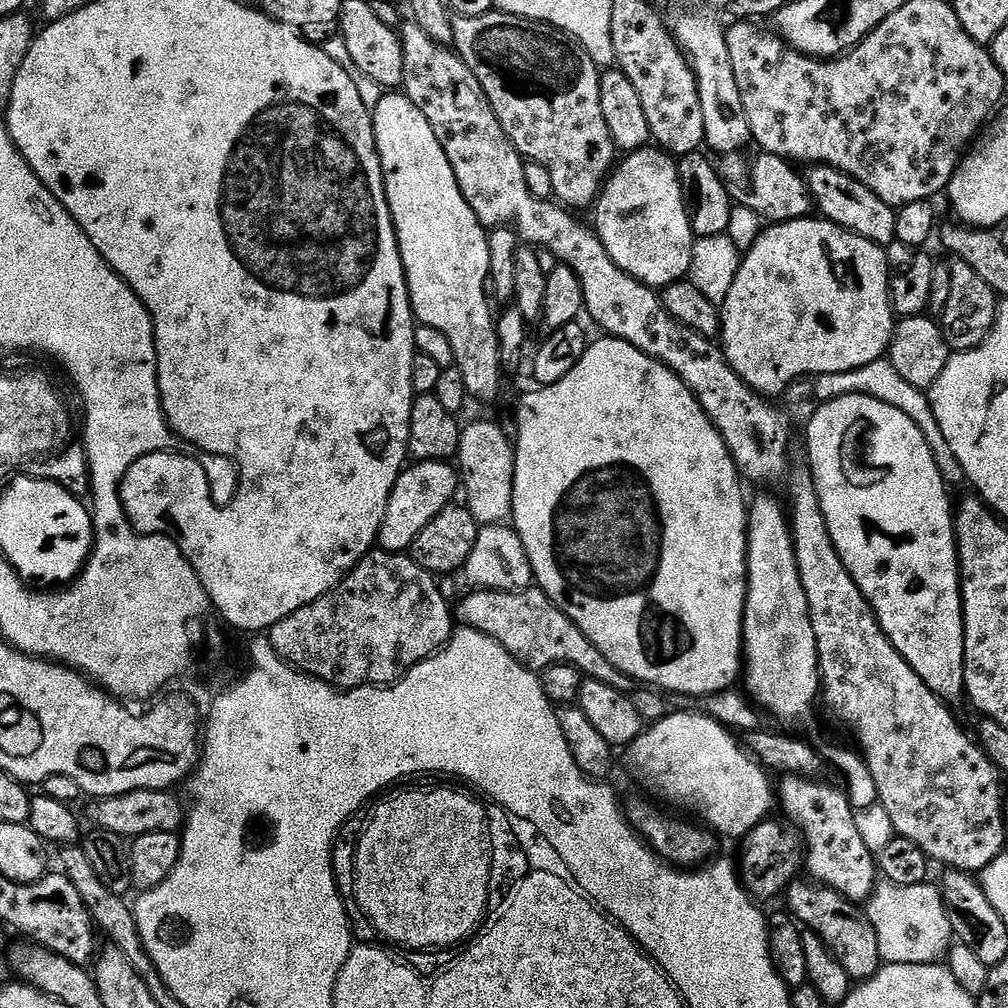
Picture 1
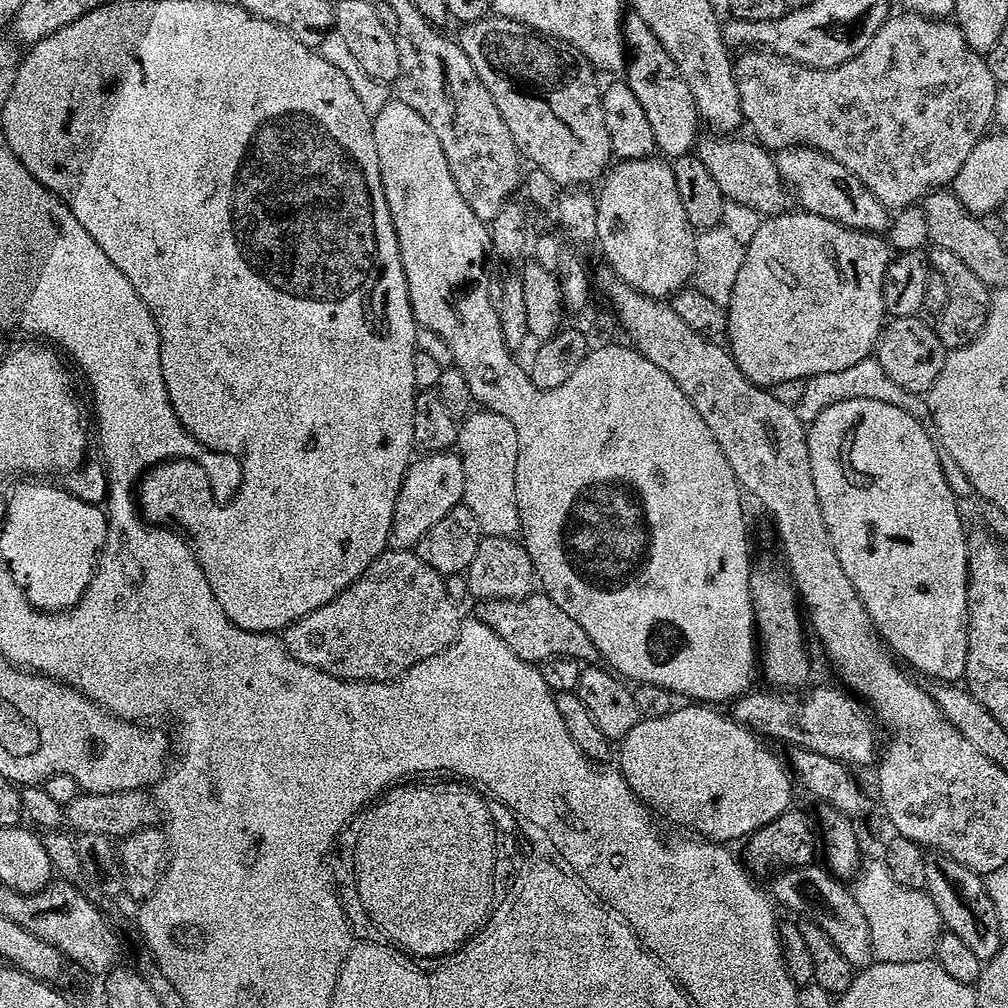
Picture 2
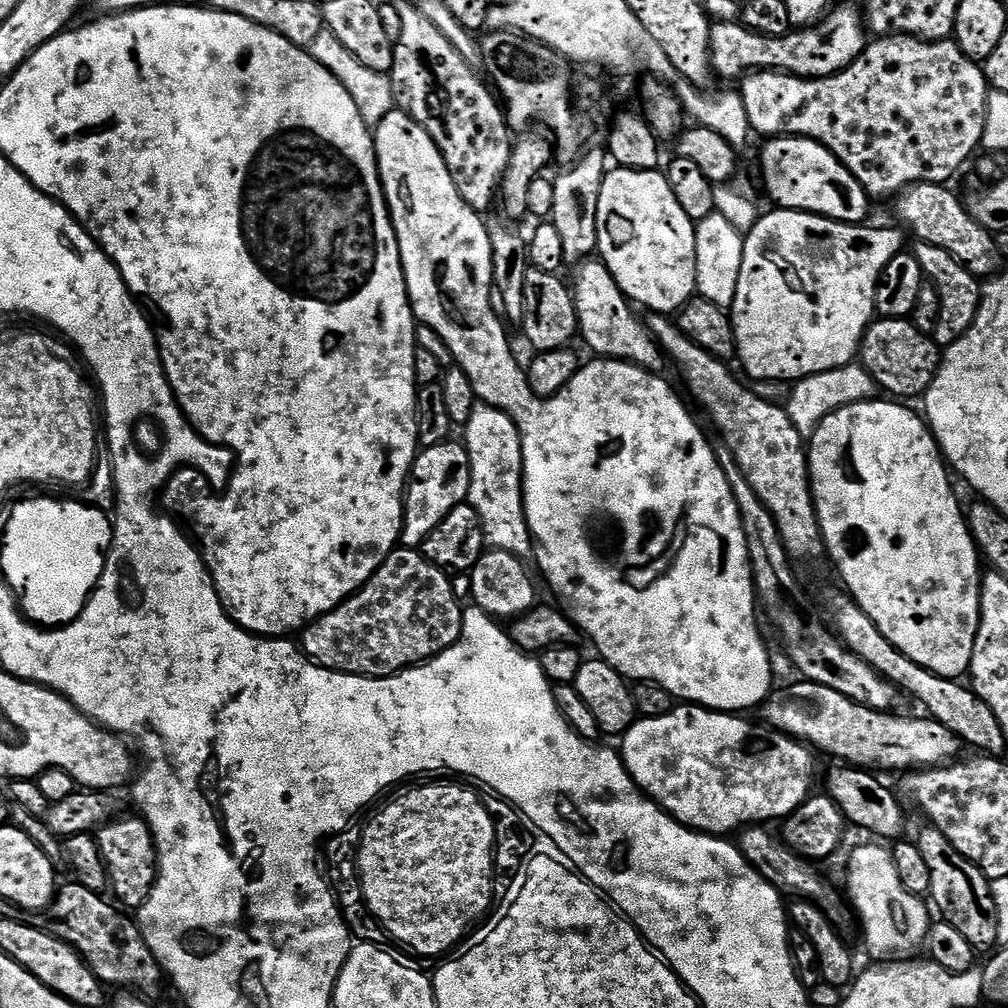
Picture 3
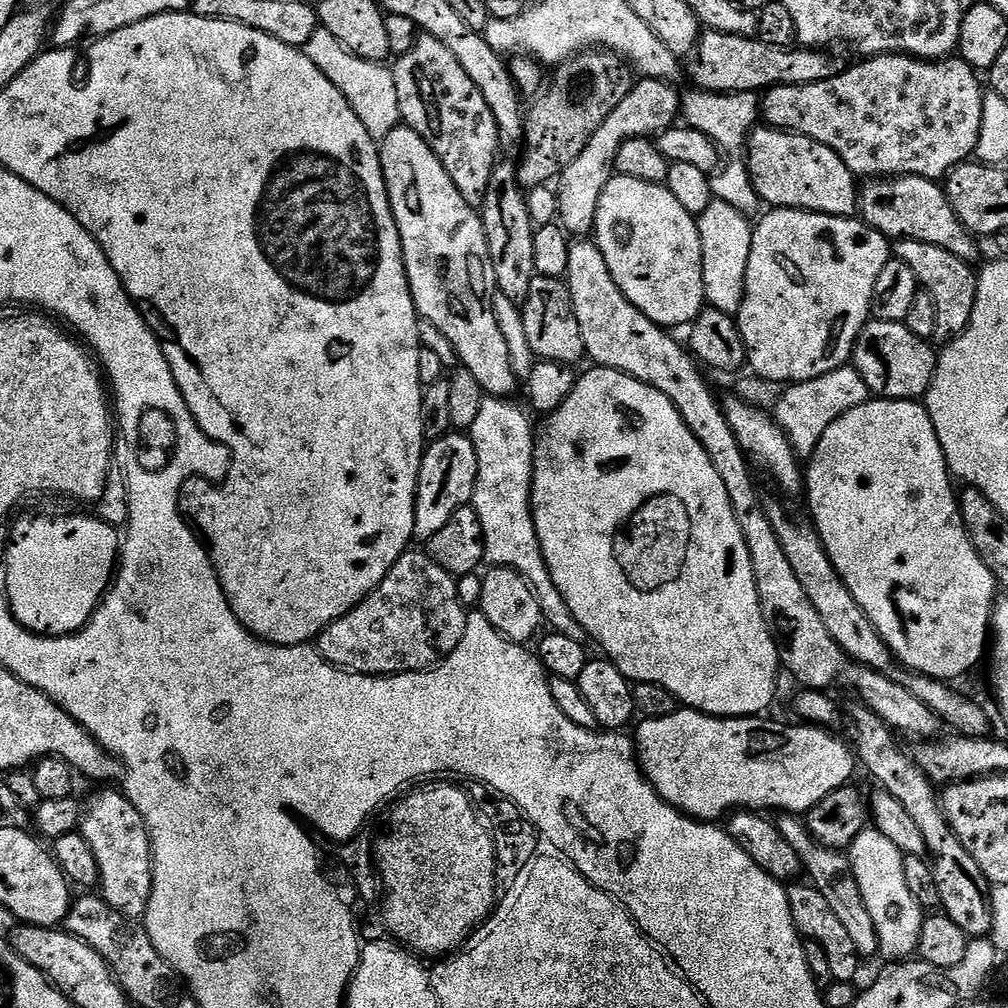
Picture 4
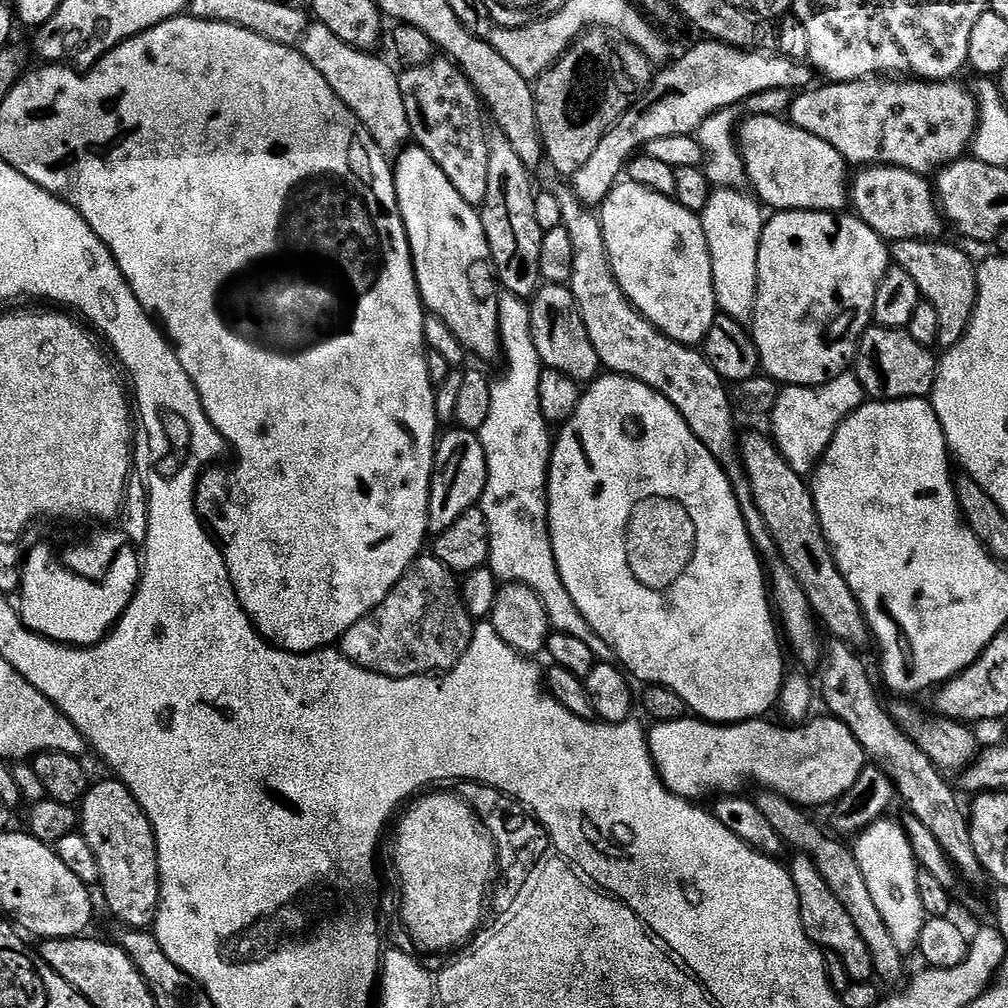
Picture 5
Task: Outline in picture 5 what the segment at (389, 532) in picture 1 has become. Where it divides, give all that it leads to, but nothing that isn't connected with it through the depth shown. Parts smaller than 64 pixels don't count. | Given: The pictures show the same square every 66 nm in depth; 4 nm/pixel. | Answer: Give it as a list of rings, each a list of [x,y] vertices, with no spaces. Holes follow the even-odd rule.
[[[459,426],[453,429],[445,436],[443,433],[436,446],[428,507],[428,530],[432,534],[446,530],[446,526],[454,526],[466,510],[479,505],[482,490],[486,490],[486,450],[482,450],[479,435]]]

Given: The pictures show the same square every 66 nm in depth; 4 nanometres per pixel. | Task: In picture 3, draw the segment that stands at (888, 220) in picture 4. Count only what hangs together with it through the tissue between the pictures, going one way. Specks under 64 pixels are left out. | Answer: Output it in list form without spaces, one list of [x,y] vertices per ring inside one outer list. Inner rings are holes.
[[[922,183],[922,184],[913,185],[912,188],[910,188],[908,191],[905,191],[903,193],[903,195],[901,195],[899,197],[899,199],[897,199],[895,201],[895,203],[897,202],[897,204],[896,204],[897,218],[900,219],[901,222],[904,223],[905,226],[908,227],[909,230],[912,231],[913,234],[917,236],[915,239],[917,241],[919,241],[919,243],[933,244],[934,246],[942,246],[942,250],[946,250],[947,252],[949,252],[951,254],[951,256],[953,256],[953,258],[955,260],[957,260],[959,264],[961,264],[963,266],[963,268],[965,268],[966,270],[970,270],[972,272],[973,276],[975,276],[977,278],[991,278],[991,277],[997,275],[997,273],[999,273],[1002,268],[1002,265],[1000,265],[1000,263],[1002,263],[1002,257],[1000,255],[1000,251],[998,250],[998,246],[996,245],[995,235],[993,235],[993,233],[991,233],[991,232],[987,232],[985,230],[985,228],[981,224],[979,224],[979,222],[977,220],[975,220],[970,215],[970,213],[968,213],[968,209],[966,207],[965,201],[963,199],[959,200],[959,198],[956,197],[955,194],[952,193],[950,189],[951,189],[951,187],[948,187],[948,186],[945,186],[942,184]]]

